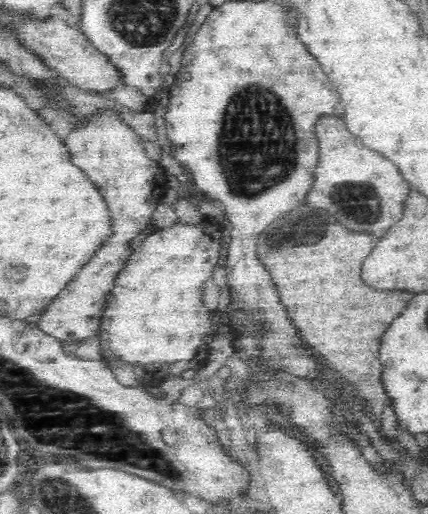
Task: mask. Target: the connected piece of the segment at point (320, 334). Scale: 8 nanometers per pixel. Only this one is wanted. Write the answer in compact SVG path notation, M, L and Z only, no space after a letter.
M299 207L292 209L282 219L271 223L266 230L259 235L258 255L264 261L266 269L272 275L272 283L288 281L288 285L276 285L276 291L280 295L280 303L286 307L288 319L294 327L300 329L300 335L304 341L308 341L310 347L314 347L324 359L336 369L338 376L344 378L357 391L366 403L367 413L377 419L382 415L384 406L390 405L388 394L384 384L380 381L382 367L378 361L378 345L380 337L384 333L384 327L390 325L394 317L398 317L406 303L412 299L412 293L408 291L376 291L360 279L360 265L366 255L370 255L374 241L370 235L364 233L352 233L344 227L340 221L336 221L332 215L328 215L324 209L315 209L309 217L299 219L298 223L286 223L296 221L296 215L290 213L298 211Z

